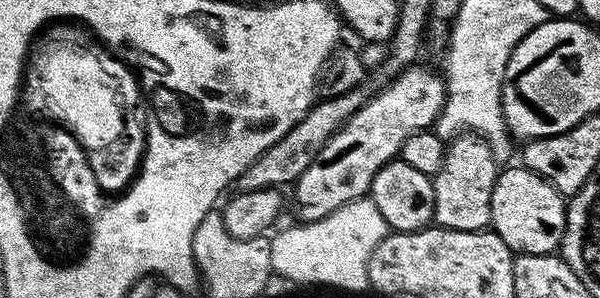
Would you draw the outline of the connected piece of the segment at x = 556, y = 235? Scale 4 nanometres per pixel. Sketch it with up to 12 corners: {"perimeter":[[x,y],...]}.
{"perimeter":[[521,164],[492,188],[490,226],[518,254],[561,247],[567,199]]}

